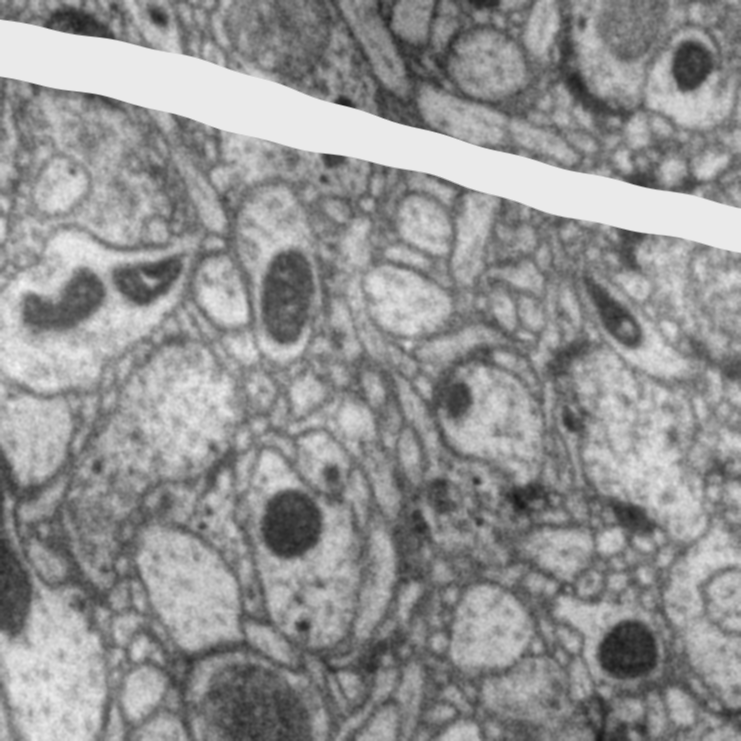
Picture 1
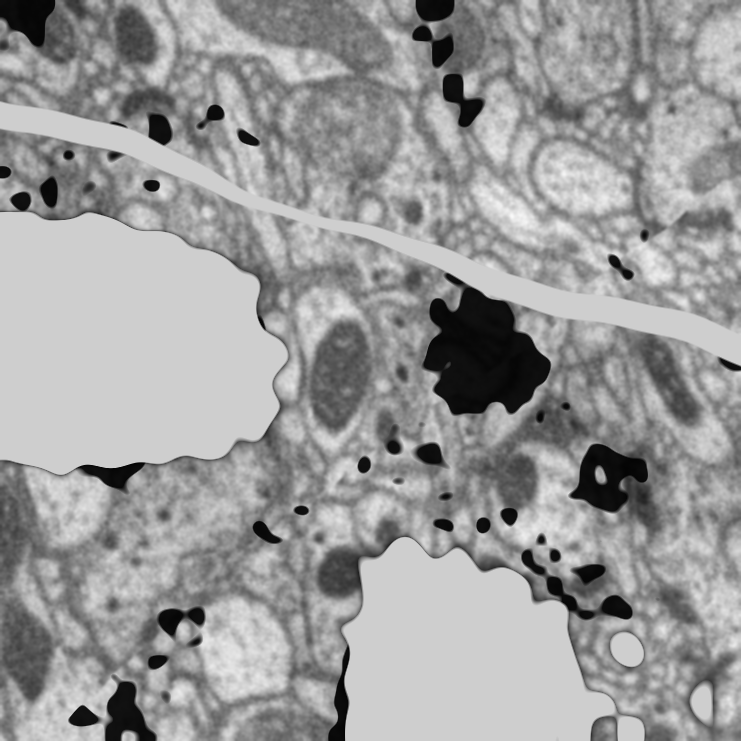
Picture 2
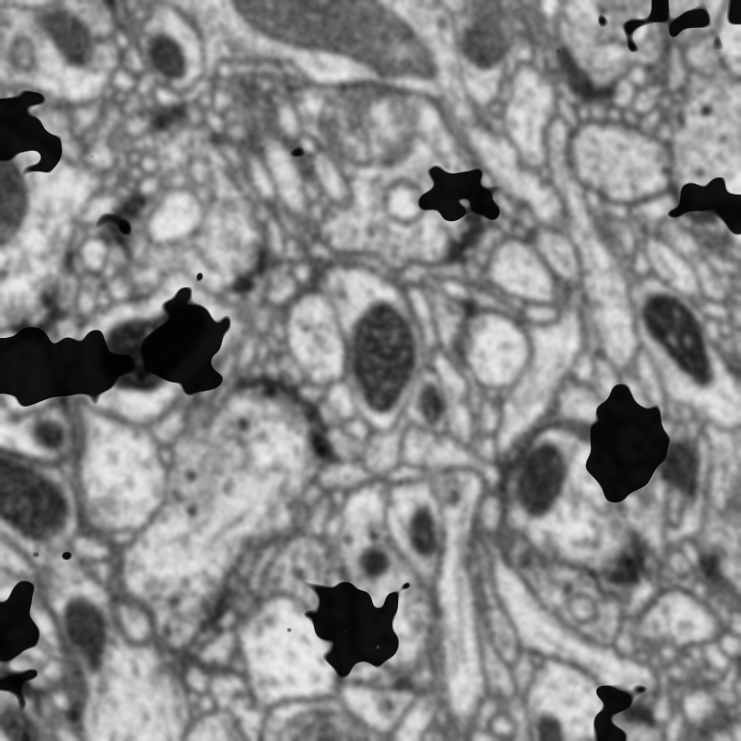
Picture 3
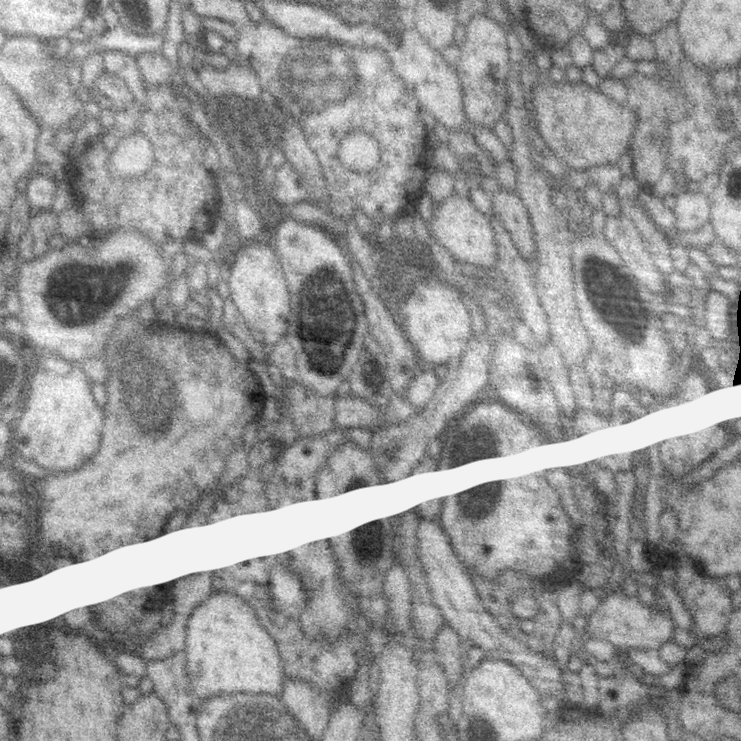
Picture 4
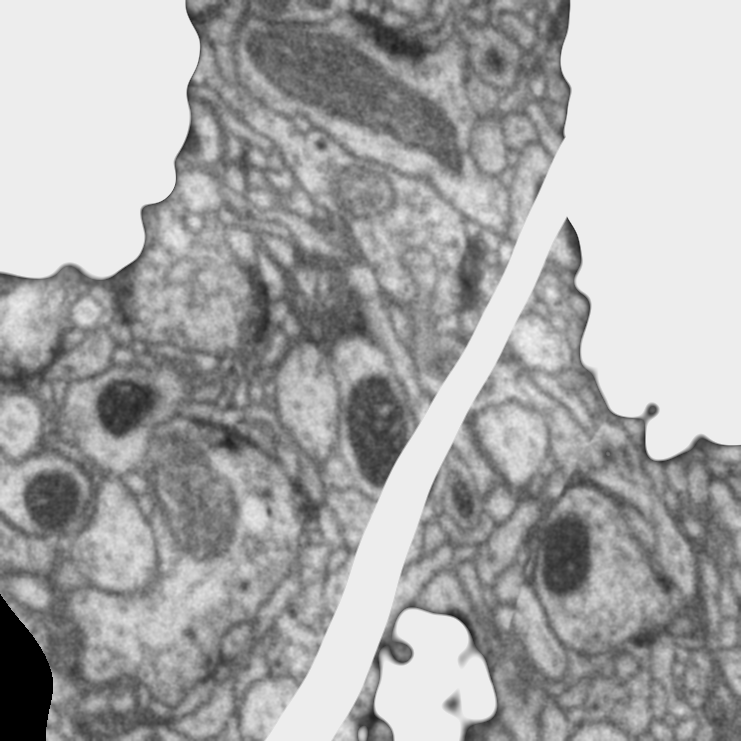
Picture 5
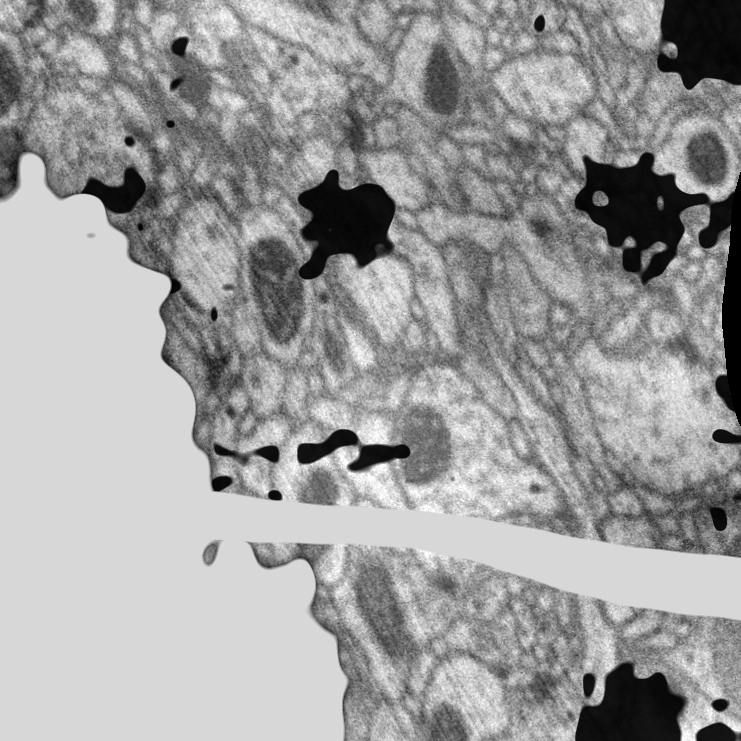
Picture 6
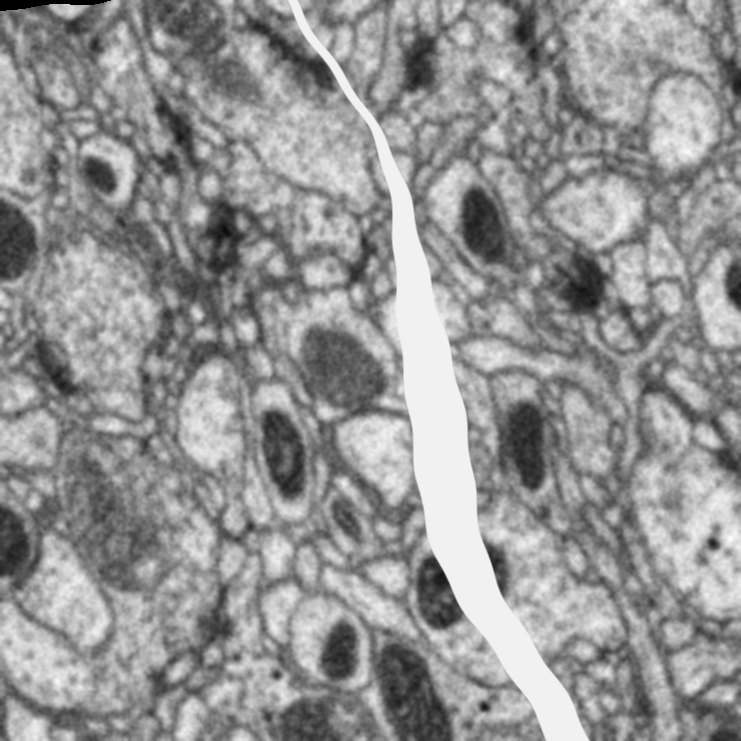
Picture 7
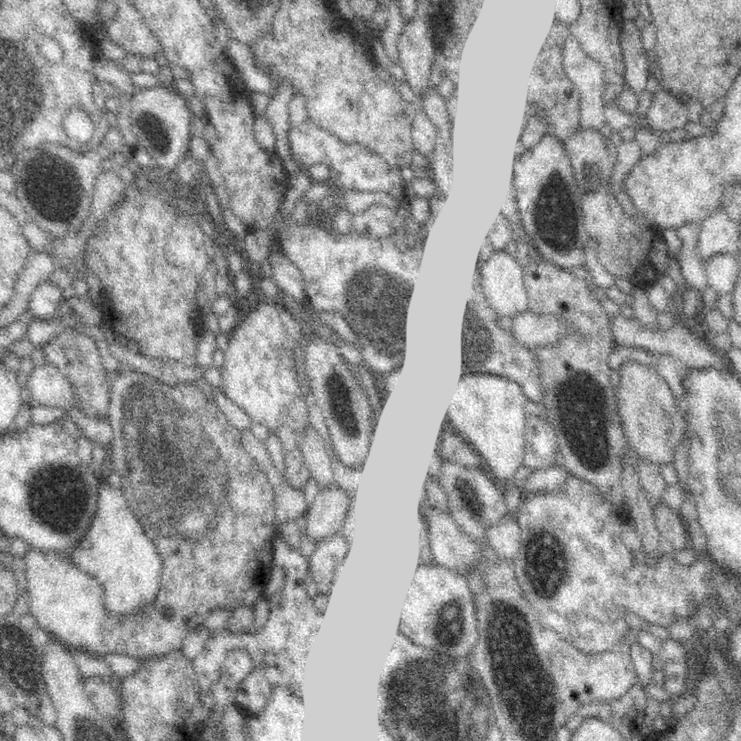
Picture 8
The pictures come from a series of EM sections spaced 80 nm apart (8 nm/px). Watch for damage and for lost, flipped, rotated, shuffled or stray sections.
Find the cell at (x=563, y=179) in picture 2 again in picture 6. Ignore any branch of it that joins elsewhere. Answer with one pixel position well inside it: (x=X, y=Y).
(x=546, y=89)

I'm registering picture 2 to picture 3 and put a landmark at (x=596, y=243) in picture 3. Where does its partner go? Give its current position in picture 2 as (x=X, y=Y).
(x=563, y=258)

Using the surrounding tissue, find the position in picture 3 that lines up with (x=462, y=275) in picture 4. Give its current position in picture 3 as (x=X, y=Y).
(x=514, y=310)

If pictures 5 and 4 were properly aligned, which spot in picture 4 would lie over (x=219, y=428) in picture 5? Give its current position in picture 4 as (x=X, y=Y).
(x=169, y=319)

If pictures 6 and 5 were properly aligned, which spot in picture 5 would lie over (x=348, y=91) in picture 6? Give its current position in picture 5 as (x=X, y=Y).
(x=459, y=230)

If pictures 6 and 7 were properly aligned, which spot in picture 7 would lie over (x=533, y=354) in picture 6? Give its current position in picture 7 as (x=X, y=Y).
(x=588, y=479)

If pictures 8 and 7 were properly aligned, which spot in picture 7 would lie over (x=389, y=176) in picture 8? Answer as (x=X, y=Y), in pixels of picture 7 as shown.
(x=345, y=224)

